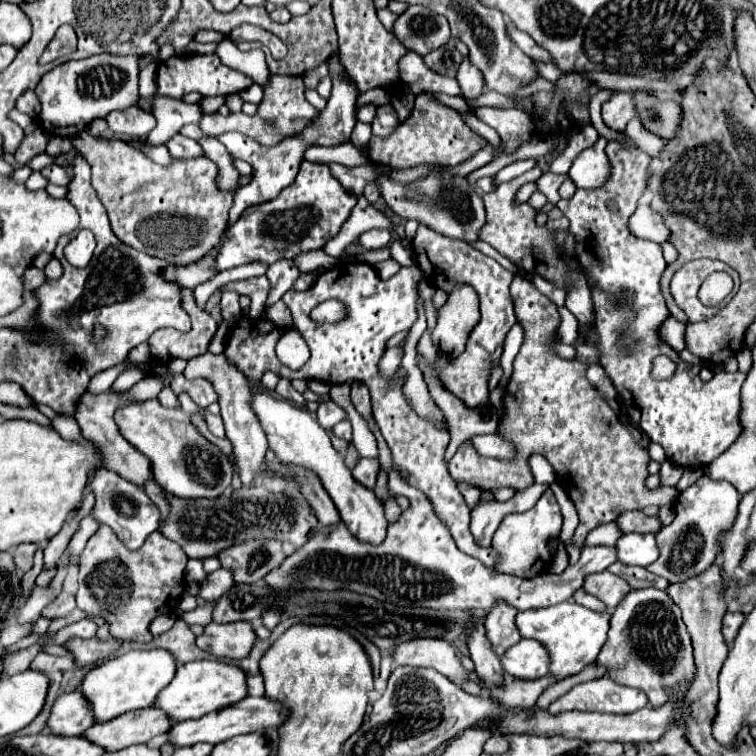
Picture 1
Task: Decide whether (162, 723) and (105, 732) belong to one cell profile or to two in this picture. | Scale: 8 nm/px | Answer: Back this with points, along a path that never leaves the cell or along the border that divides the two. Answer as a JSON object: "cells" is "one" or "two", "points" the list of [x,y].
{"cells":"one","points":[[133,726]]}

